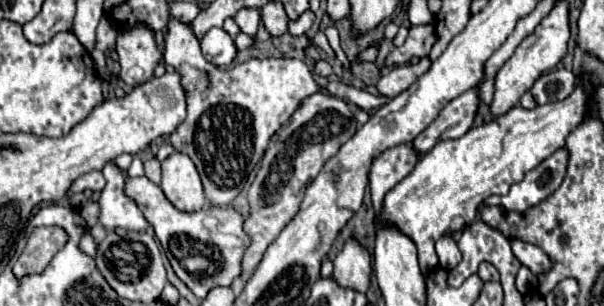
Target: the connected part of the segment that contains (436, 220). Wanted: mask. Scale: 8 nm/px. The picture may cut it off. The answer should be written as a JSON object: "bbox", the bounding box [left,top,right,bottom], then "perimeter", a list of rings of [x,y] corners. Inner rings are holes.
{"bbox":[380,85,588,275],"perimeter":[[[576,85],[574,93],[564,101],[548,103],[542,107],[538,105],[534,109],[524,109],[524,107],[516,105],[500,117],[496,117],[496,119],[492,119],[480,127],[472,127],[460,139],[448,139],[448,141],[436,143],[436,147],[432,151],[428,151],[428,155],[424,155],[418,161],[414,171],[386,195],[380,219],[388,225],[394,223],[396,227],[400,227],[402,233],[406,233],[416,243],[420,269],[424,275],[428,275],[432,269],[438,267],[438,255],[436,255],[434,243],[440,237],[452,233],[452,221],[456,217],[462,217],[466,225],[476,221],[478,207],[484,203],[486,197],[506,195],[512,183],[520,183],[520,179],[530,169],[534,169],[544,159],[548,159],[556,149],[562,149],[566,143],[566,135],[584,121],[586,107],[588,107],[588,97],[586,97],[582,85]]]}

